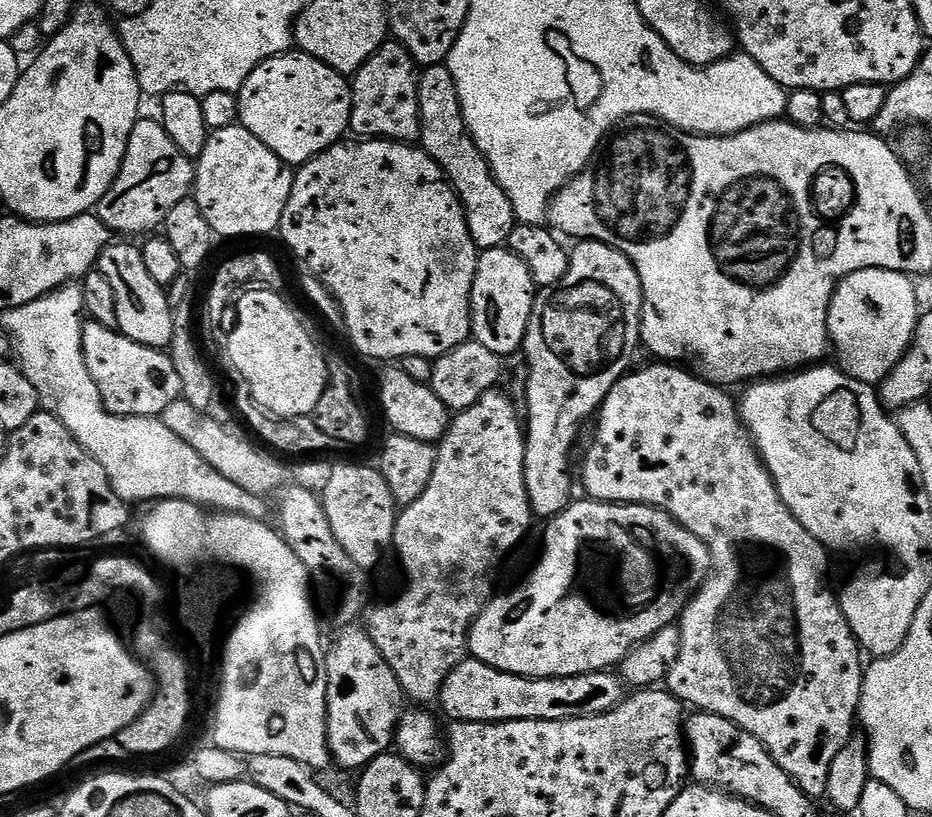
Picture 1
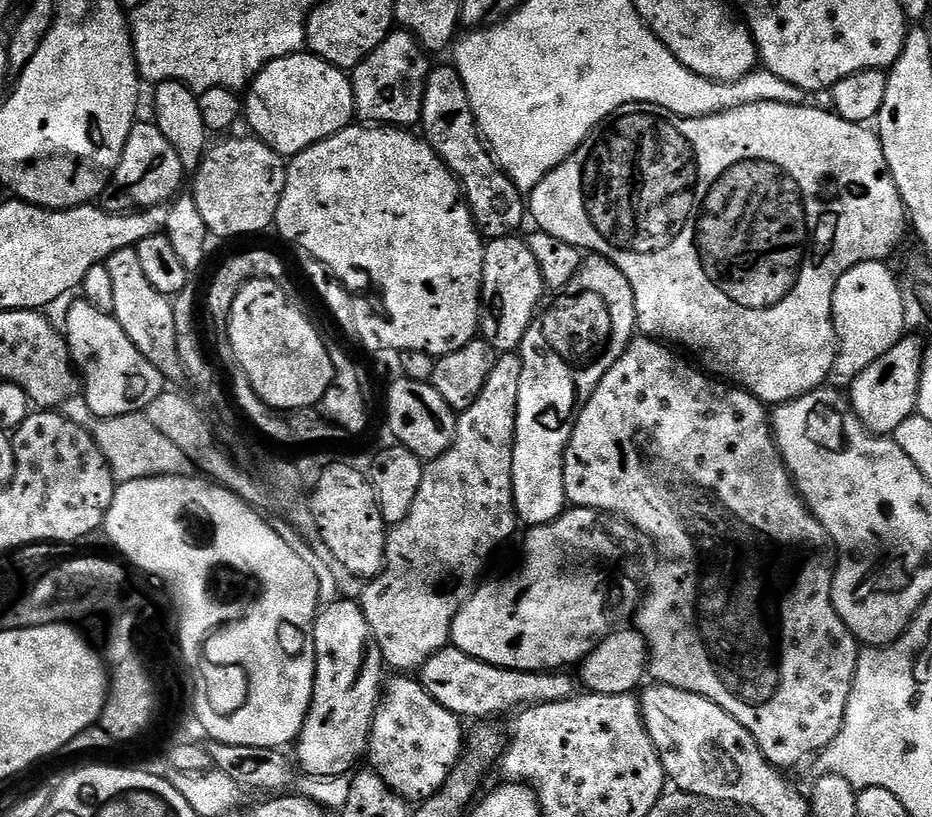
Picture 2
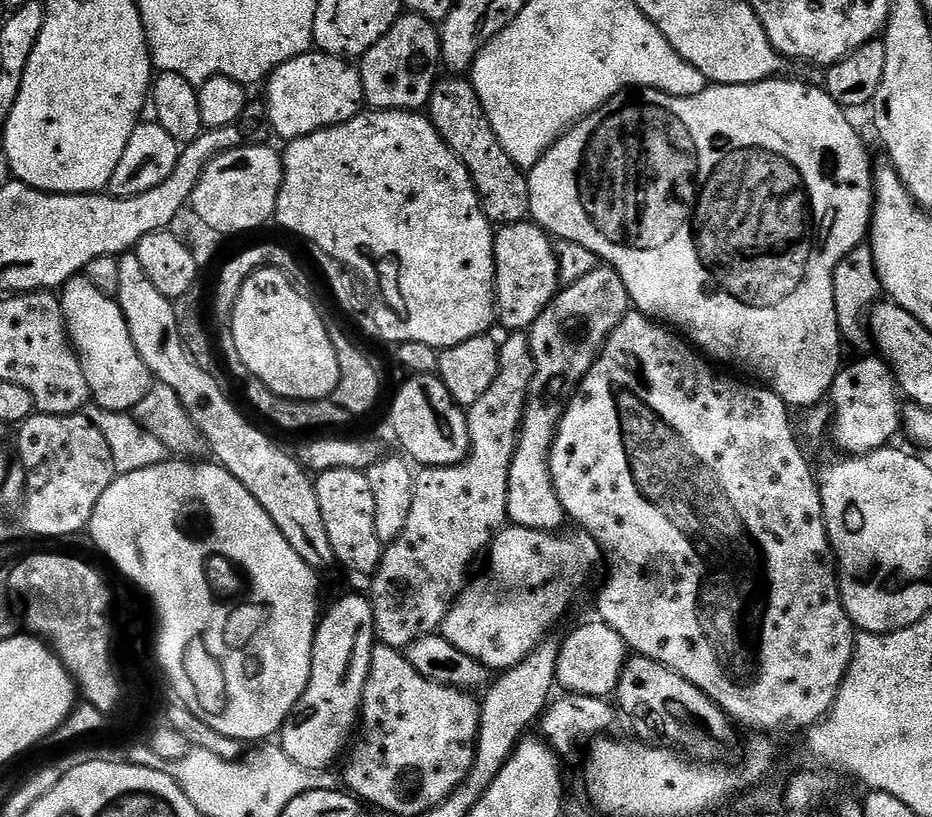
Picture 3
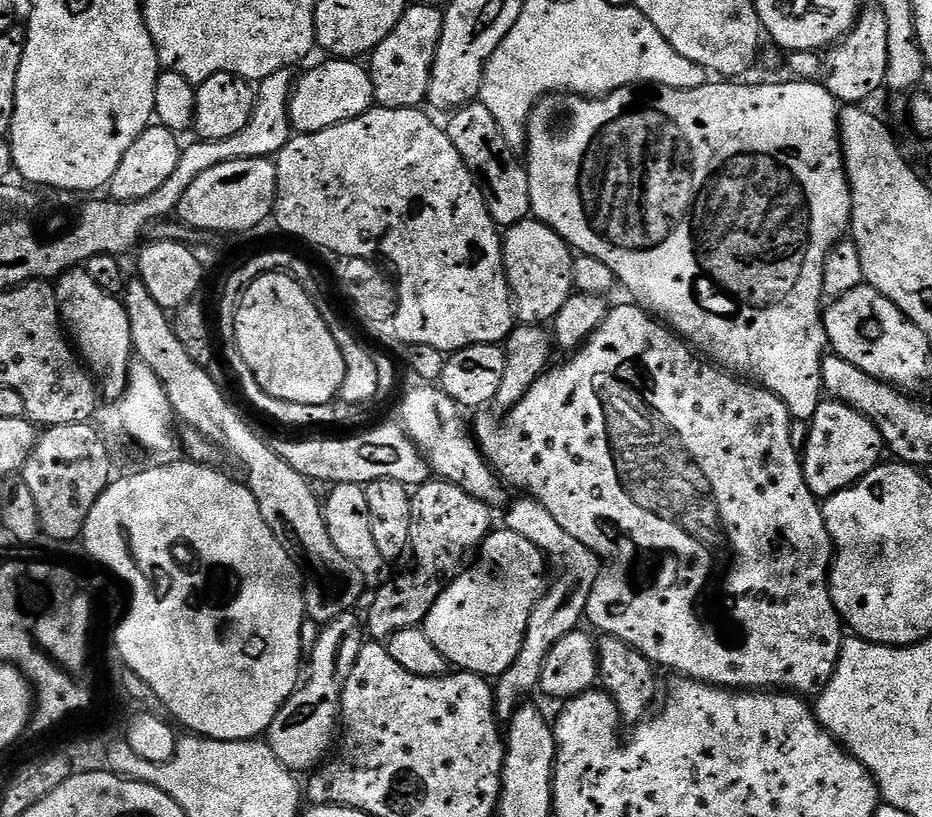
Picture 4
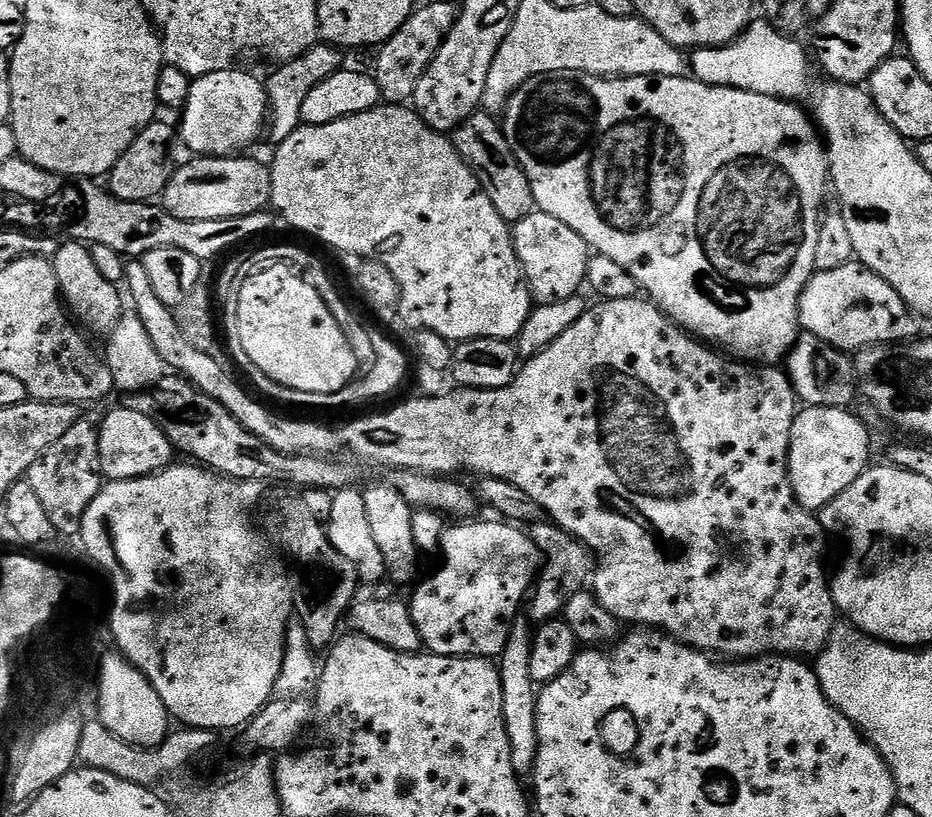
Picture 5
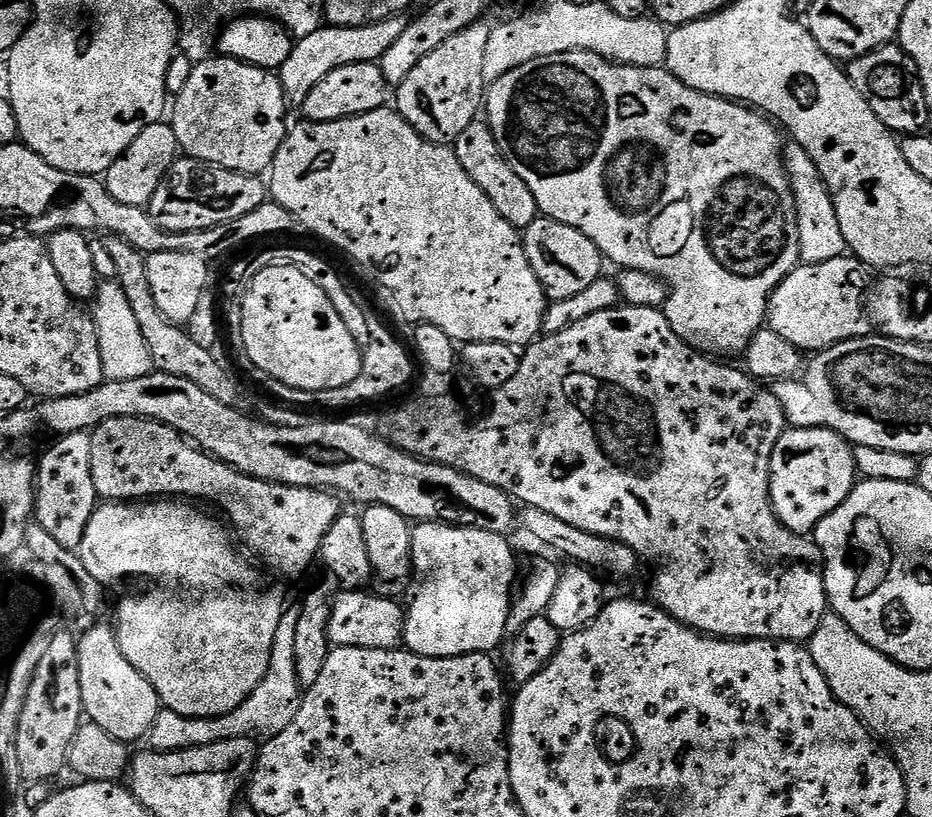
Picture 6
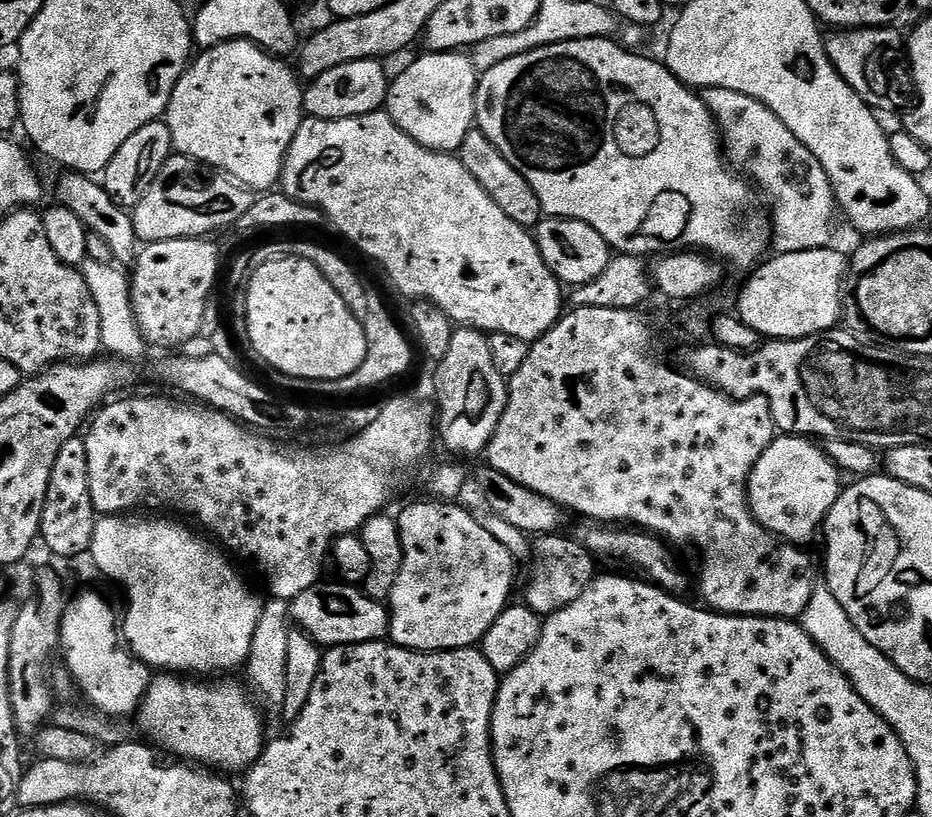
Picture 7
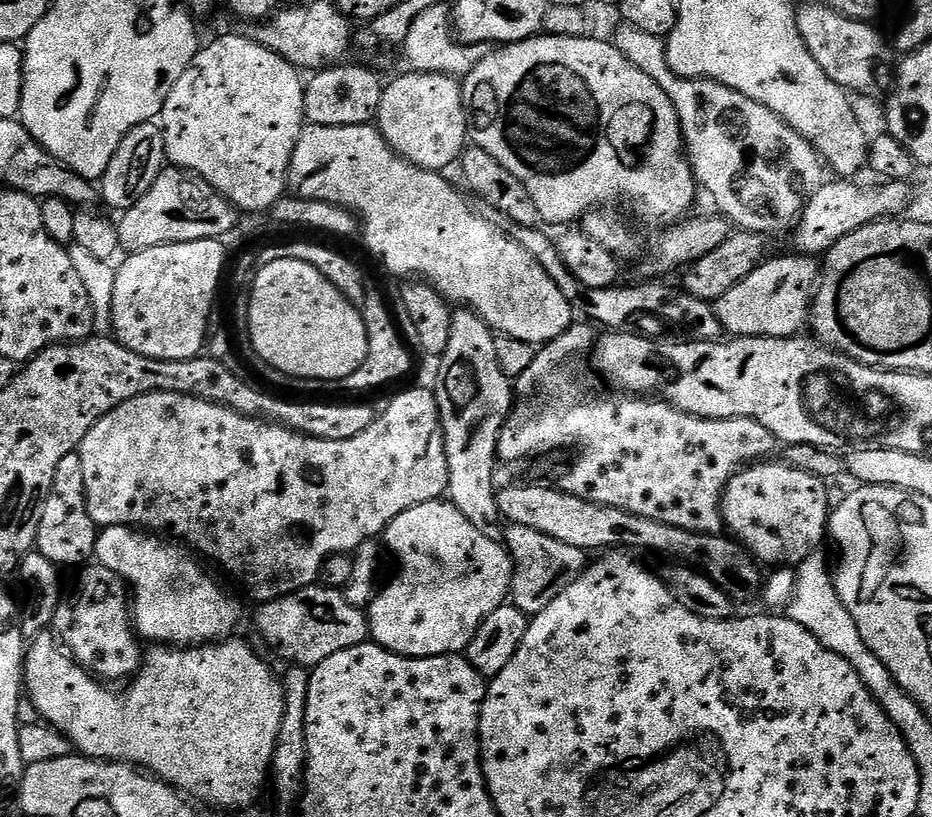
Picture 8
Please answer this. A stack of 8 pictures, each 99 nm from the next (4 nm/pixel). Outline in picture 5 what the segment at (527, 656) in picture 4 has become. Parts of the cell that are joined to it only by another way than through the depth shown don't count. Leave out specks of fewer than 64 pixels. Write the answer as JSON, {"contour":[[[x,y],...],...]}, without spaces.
{"contour":[[[550,522],[534,524],[530,530],[530,539],[536,545],[537,553],[542,557],[542,567],[539,569],[538,579],[530,596],[530,604],[532,600],[530,616],[536,622],[552,622],[563,613],[570,598],[585,591],[587,584],[584,583],[587,580],[589,583],[593,579],[594,556],[570,533],[562,531]]]}

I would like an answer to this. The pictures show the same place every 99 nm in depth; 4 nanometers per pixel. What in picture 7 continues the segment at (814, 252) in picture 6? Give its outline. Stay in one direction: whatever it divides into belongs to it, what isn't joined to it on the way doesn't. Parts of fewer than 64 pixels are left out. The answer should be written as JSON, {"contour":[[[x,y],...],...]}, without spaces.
{"contour":[[[725,88],[707,89],[702,99],[716,122],[727,163],[747,177],[766,200],[768,195],[775,251],[801,252],[829,247],[833,243],[832,215],[837,215],[838,205],[822,162],[762,102]]]}

